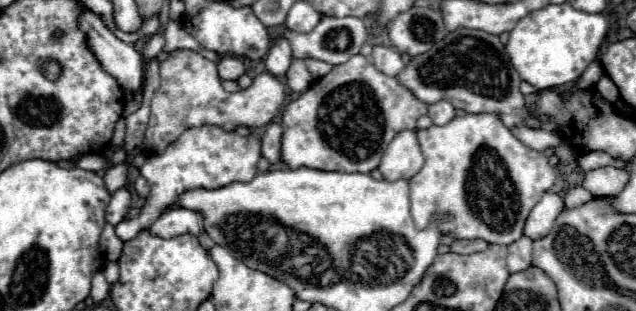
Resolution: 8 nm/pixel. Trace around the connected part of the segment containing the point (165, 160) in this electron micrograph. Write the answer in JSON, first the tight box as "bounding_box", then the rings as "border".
{"bounding_box":[116,126,260,240],"border":[[[200,126],[200,128],[190,128],[178,136],[174,144],[170,144],[164,152],[158,156],[150,156],[146,164],[140,168],[142,176],[150,182],[152,190],[136,218],[122,220],[116,226],[116,234],[120,240],[132,240],[142,228],[148,228],[154,218],[164,214],[166,210],[178,206],[178,196],[184,194],[186,190],[196,190],[196,188],[222,188],[228,186],[230,182],[250,182],[258,174],[258,164],[260,160],[260,140],[250,134],[250,136],[240,136],[236,132],[226,132],[220,126]]]}

